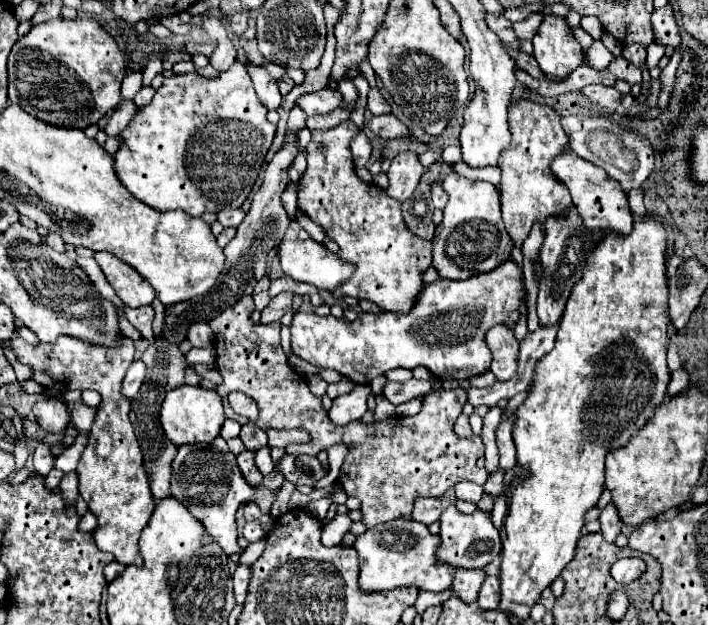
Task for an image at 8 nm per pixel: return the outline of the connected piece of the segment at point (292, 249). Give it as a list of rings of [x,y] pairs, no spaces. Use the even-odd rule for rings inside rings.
[[[281,239],[277,243],[277,255],[279,255],[279,263],[285,275],[297,281],[311,283],[317,289],[333,291],[333,287],[337,287],[339,283],[349,279],[349,275],[353,275],[353,265],[341,263],[335,253],[327,251],[321,243],[313,243],[313,239],[305,239],[305,241],[303,239]]]

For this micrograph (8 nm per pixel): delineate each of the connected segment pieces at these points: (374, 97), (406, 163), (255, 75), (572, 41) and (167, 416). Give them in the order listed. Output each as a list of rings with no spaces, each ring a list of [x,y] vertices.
[[[369,87],[369,103],[367,103],[367,107],[369,107],[369,111],[373,115],[383,115],[383,113],[391,111],[389,103],[383,99],[383,95],[379,93],[377,87]]]
[[[413,151],[399,153],[387,171],[387,175],[389,175],[389,189],[387,189],[389,197],[397,199],[399,203],[407,201],[409,195],[413,195],[415,187],[419,185],[423,171],[425,169],[417,161],[417,153],[413,153]]]
[[[249,65],[247,73],[255,85],[259,99],[267,105],[267,109],[277,109],[281,105],[281,93],[275,79],[269,75],[269,71],[261,65]]]
[[[545,15],[533,37],[533,57],[551,81],[563,81],[583,63],[583,47],[563,17]]]
[[[181,385],[177,389],[171,389],[161,405],[161,425],[165,429],[165,435],[171,443],[189,445],[189,443],[211,443],[225,421],[223,403],[217,391],[193,387],[193,385]]]

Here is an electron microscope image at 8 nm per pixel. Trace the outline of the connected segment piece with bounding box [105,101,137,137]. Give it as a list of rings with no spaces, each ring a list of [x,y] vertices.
[[[121,101],[117,105],[117,111],[109,117],[107,125],[105,125],[105,133],[107,137],[115,137],[123,131],[123,127],[133,119],[133,115],[137,113],[137,105],[133,101]]]

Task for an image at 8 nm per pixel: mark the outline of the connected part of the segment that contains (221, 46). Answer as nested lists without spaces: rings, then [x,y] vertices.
[[[225,37],[225,41],[217,43],[217,49],[211,53],[209,63],[217,71],[227,71],[235,63],[235,57],[237,57],[237,51],[235,51],[233,43]]]

